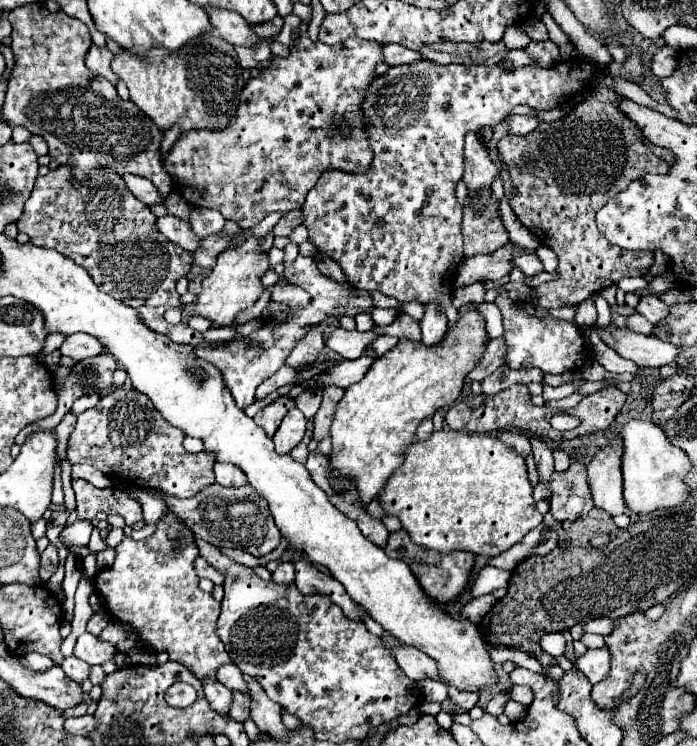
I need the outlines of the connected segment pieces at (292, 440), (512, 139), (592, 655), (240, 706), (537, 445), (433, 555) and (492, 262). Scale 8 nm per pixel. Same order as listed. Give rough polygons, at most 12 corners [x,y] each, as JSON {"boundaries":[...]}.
{"boundaries":[[[294,407],[272,437],[276,453],[288,455],[304,439],[306,419]],[[596,87],[506,135],[510,207],[556,251],[544,309],[578,305],[650,251],[596,229],[608,199],[670,165]],[[588,649],[576,669],[592,685],[610,671],[610,649]],[[232,691],[230,713],[244,723],[250,717],[250,697]],[[530,437],[540,479],[548,485],[554,473],[552,447]],[[390,533],[386,555],[410,565],[424,591],[446,607],[468,585],[474,555],[414,545]],[[512,243],[466,257],[456,285],[498,281],[512,271]]]}

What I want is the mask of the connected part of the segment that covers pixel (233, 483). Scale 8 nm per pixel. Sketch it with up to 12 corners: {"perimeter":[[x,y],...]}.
{"perimeter":[[216,463],[216,483],[240,487],[244,471],[232,463]]}

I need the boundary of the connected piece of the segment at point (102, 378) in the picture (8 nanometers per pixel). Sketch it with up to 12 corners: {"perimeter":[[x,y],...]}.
{"perimeter":[[110,353],[72,367],[58,391],[58,409],[44,423],[54,429],[72,403],[112,385],[116,359]]}

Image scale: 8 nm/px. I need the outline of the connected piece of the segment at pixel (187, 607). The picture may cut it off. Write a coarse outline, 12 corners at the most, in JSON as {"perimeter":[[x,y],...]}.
{"perimeter":[[170,511],[96,575],[110,615],[198,679],[230,663]]}

